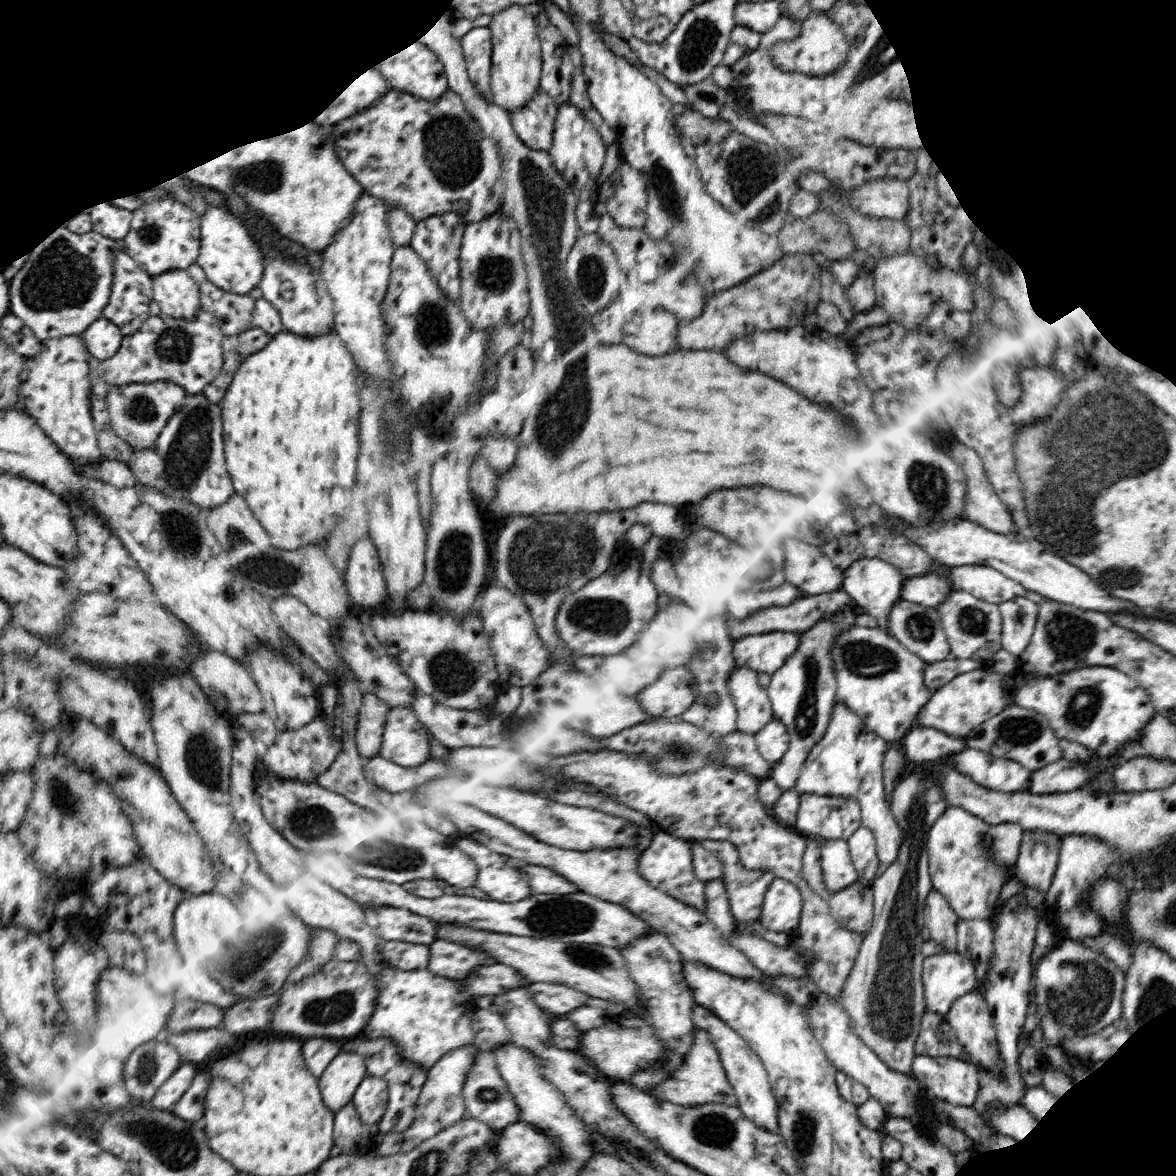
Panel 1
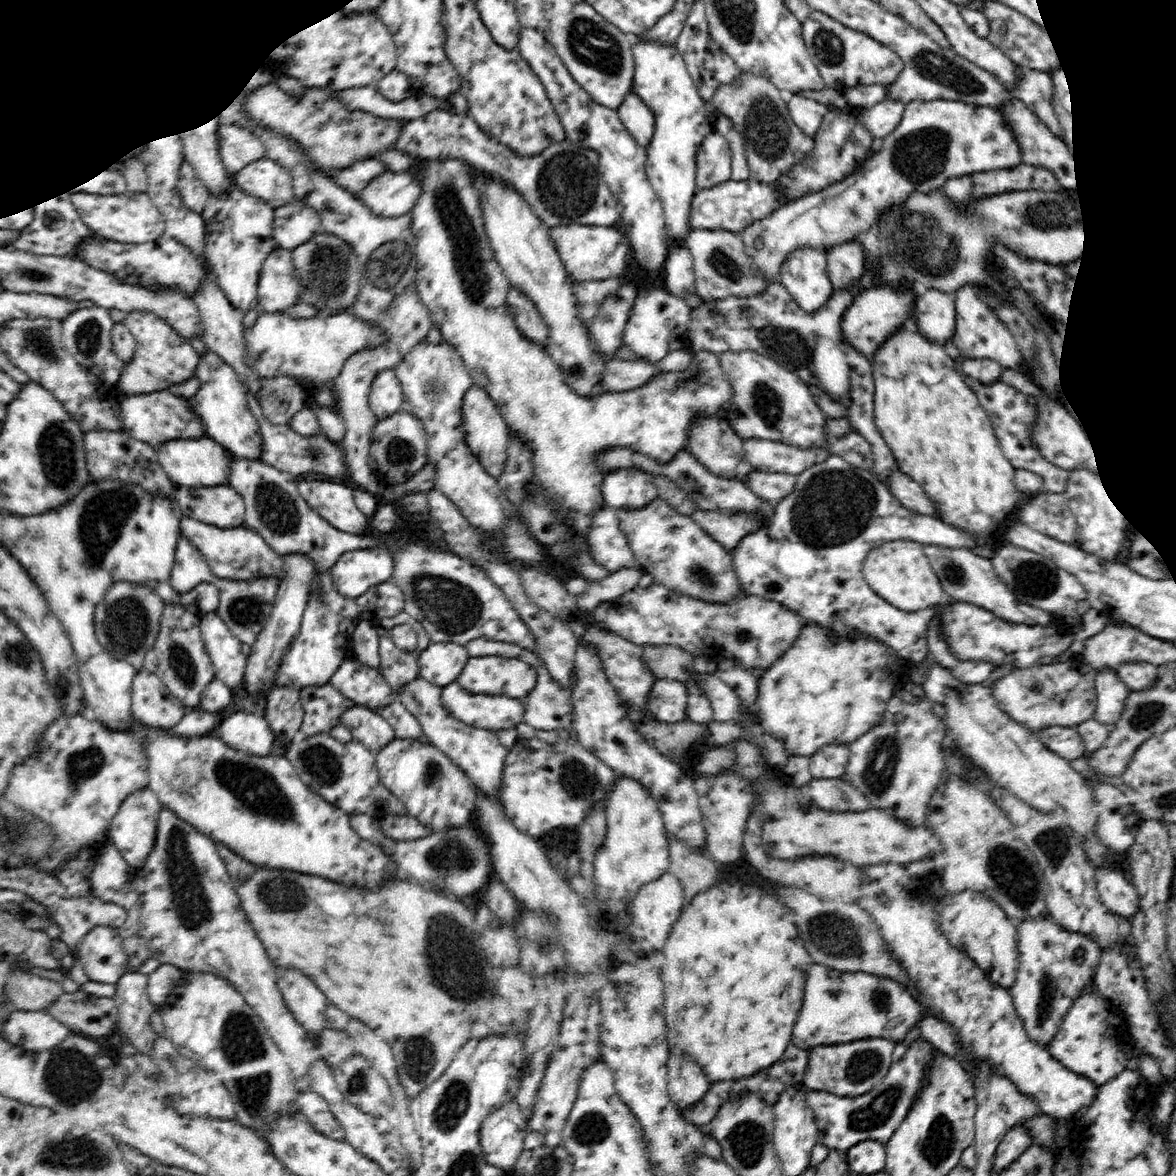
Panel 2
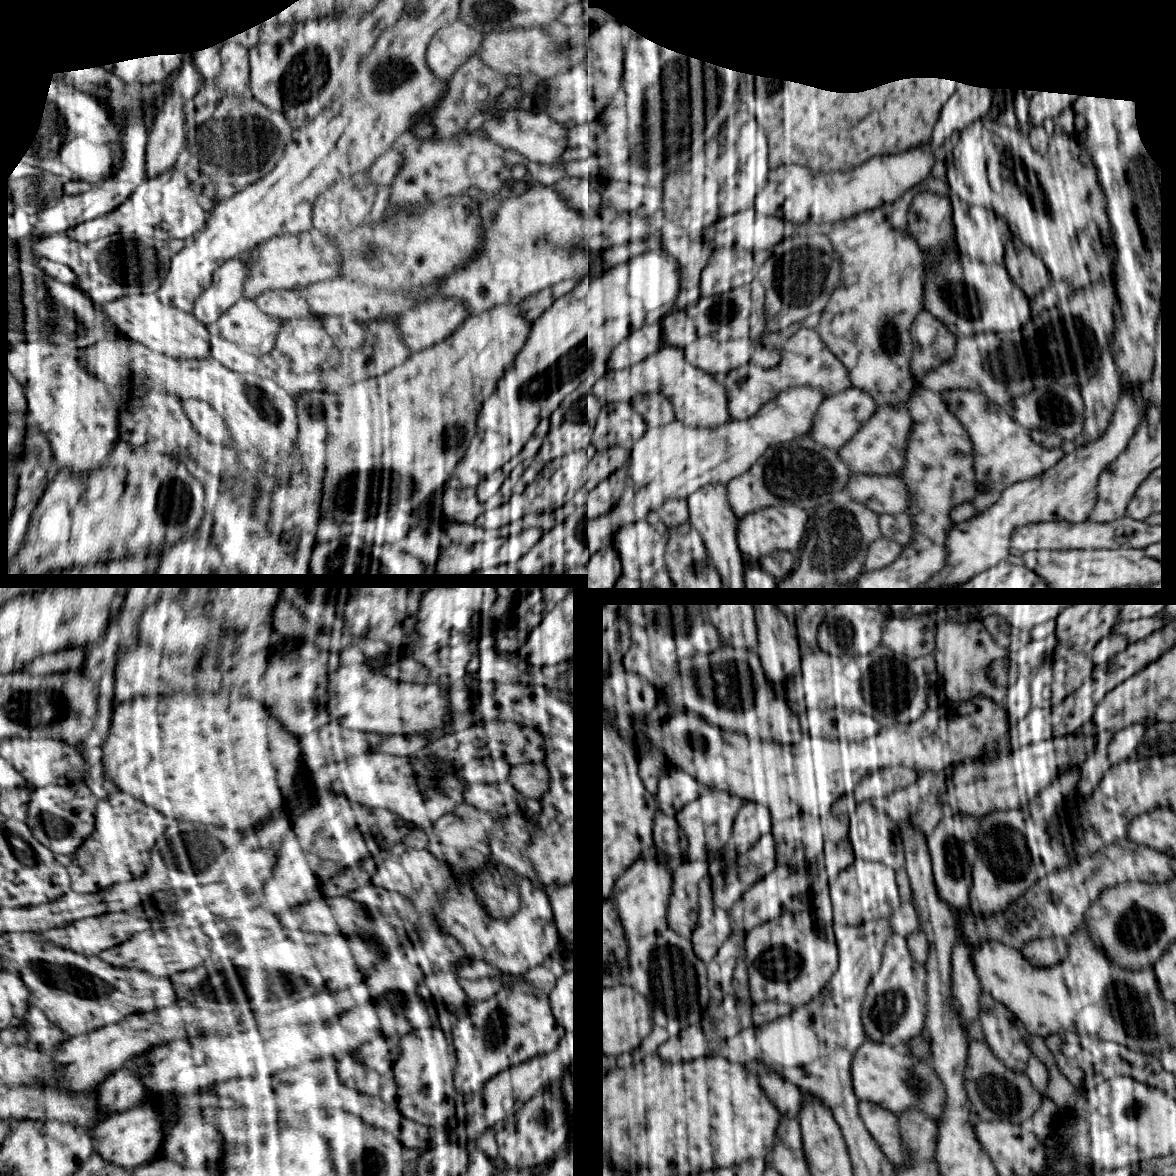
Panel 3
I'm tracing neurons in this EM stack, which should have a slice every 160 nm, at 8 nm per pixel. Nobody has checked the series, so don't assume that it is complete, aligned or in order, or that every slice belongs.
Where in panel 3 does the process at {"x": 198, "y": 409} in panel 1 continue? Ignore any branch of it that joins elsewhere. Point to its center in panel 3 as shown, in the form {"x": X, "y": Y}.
{"x": 114, "y": 856}

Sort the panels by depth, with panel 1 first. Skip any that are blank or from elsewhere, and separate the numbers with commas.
1, 2, 3

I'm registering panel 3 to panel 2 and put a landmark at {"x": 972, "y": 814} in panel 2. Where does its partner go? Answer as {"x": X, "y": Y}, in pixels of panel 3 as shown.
{"x": 296, "y": 972}

